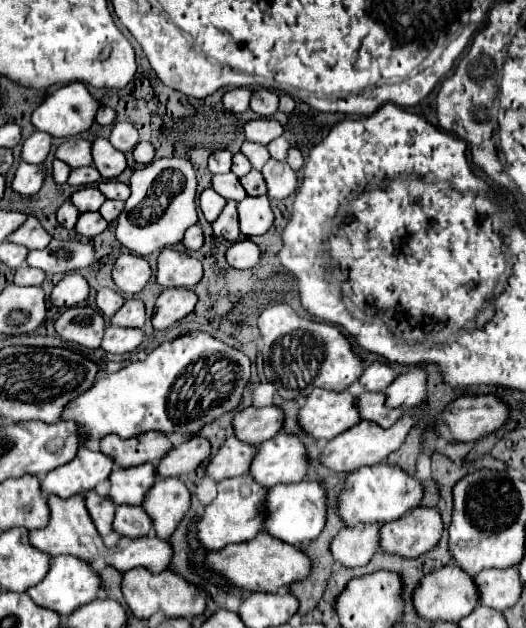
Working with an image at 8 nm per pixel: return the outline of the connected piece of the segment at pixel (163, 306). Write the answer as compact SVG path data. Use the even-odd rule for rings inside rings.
M167 288L159 294L155 304L155 316L153 316L153 328L165 330L173 326L177 320L193 312L197 304L197 294L189 288Z

